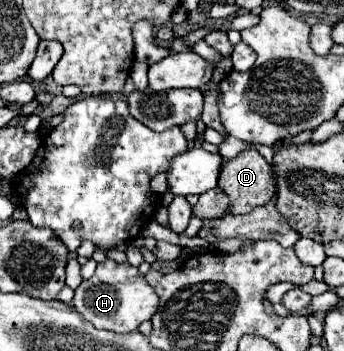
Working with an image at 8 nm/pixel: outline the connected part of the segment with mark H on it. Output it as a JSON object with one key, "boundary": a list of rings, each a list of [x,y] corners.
{"boundary":[[[105,260],[97,264],[97,272],[79,284],[75,290],[73,306],[79,310],[79,314],[93,322],[93,326],[103,328],[103,330],[113,330],[113,332],[133,332],[137,326],[145,320],[151,320],[159,306],[159,296],[155,290],[147,284],[145,276],[139,272],[139,268],[131,266],[129,262],[117,264],[113,260]]]}

